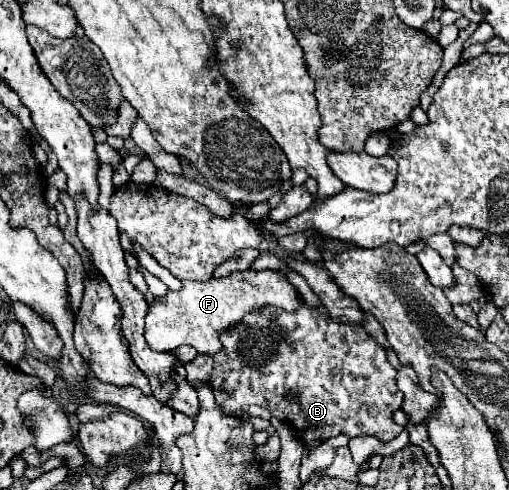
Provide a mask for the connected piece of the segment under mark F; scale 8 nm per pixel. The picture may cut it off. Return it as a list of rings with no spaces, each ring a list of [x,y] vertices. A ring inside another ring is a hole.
[[[233,271],[227,277],[213,277],[209,281],[183,281],[181,291],[167,291],[163,297],[155,297],[153,303],[149,303],[147,319],[145,319],[145,341],[153,351],[173,351],[181,345],[191,345],[197,349],[197,353],[215,353],[219,351],[221,343],[217,333],[231,327],[233,323],[239,323],[239,319],[249,313],[257,311],[263,305],[275,305],[285,311],[295,311],[301,307],[301,297],[295,291],[295,287],[279,273],[275,271]]]

